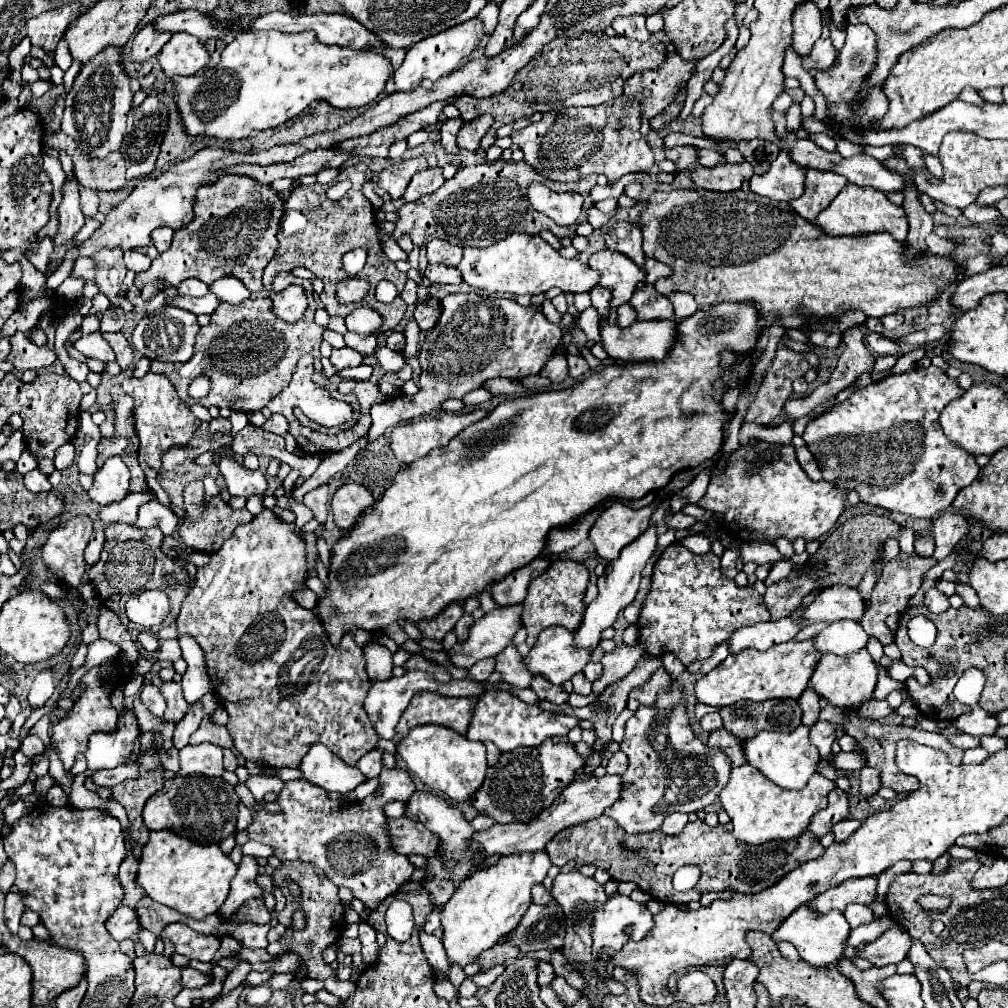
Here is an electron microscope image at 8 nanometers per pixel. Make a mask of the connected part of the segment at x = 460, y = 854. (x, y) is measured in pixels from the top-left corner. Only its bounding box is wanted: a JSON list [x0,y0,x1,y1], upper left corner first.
[405,791,485,909]

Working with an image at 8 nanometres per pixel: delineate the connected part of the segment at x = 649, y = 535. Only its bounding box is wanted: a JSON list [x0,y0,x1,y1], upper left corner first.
[575,525,657,651]

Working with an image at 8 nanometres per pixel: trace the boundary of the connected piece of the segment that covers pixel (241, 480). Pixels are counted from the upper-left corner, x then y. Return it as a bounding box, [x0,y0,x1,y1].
[219,457,267,497]

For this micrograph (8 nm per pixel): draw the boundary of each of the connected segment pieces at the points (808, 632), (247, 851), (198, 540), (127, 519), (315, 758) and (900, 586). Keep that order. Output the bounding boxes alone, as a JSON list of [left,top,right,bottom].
[[795,622,830,641],[242,841,273,857],[179,481,253,553],[101,491,155,525],[299,745,367,795],[859,553,937,645]]

